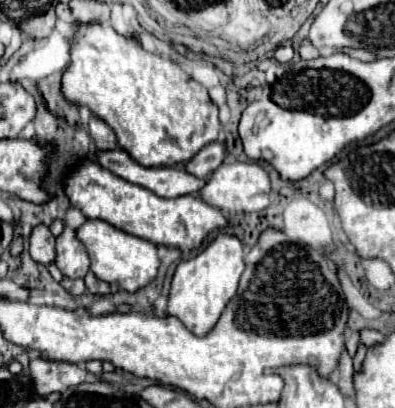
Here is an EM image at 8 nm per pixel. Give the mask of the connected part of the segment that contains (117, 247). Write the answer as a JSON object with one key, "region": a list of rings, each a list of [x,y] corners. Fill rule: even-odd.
{"region":[[[87,219],[85,225],[81,225],[77,229],[77,237],[79,237],[79,241],[83,241],[83,245],[89,251],[91,271],[101,281],[107,281],[109,285],[115,285],[123,291],[135,293],[157,277],[161,261],[157,255],[157,247],[151,241],[145,241],[141,237],[115,229],[113,225],[109,225],[105,221],[91,221],[91,219]]]}

